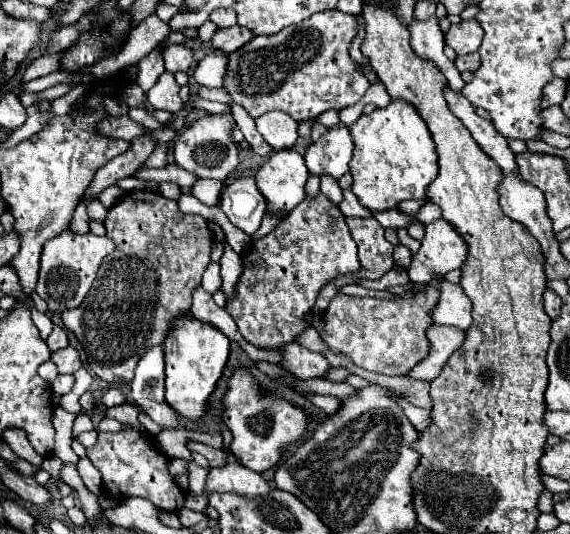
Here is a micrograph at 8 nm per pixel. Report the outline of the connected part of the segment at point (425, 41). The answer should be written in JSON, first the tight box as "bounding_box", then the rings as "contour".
{"bounding_box":[409,16,465,90],"contour":[[[413,16],[411,24],[409,24],[409,34],[411,34],[413,50],[421,58],[433,60],[453,90],[461,90],[465,86],[465,82],[461,80],[461,74],[455,68],[455,64],[443,54],[445,42],[443,42],[443,32],[439,28],[439,20],[435,16],[431,16],[431,18],[419,22],[419,18]]]}

